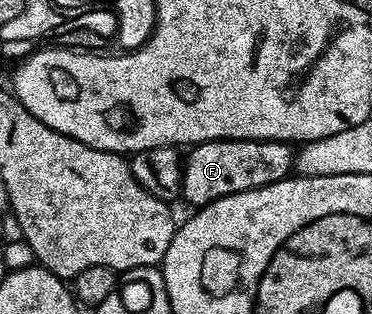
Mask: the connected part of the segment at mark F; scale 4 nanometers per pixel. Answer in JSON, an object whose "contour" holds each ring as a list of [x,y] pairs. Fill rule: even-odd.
{"contour":[[[202,141],[185,154],[181,200],[194,205],[190,207],[201,207],[224,195],[284,181],[294,169],[295,152],[295,146],[284,141]]]}

